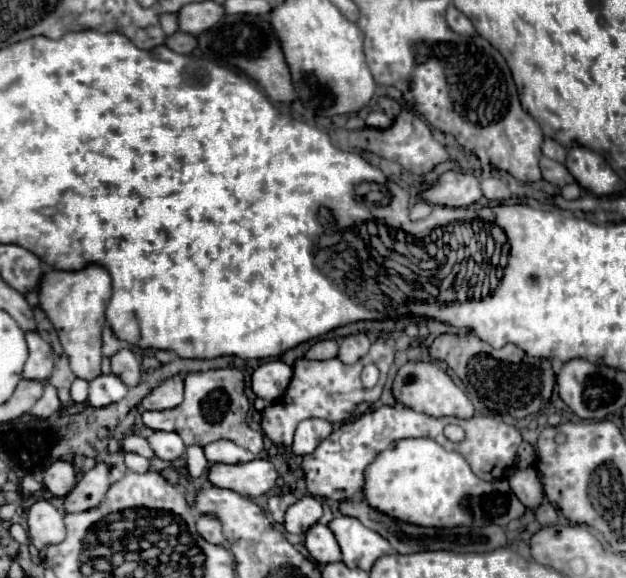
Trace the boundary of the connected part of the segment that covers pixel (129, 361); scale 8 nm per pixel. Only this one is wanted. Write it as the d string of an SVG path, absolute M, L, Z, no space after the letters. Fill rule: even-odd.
M120 349L110 357L110 361L112 361L112 373L118 375L128 387L140 381L140 363L130 349Z

